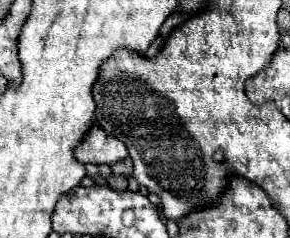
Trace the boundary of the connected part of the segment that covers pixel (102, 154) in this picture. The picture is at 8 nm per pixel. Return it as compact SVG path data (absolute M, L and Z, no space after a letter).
M97 123L91 125L87 135L83 137L83 141L75 149L77 161L93 163L93 165L99 165L99 163L111 165L111 163L121 161L125 157L127 157L125 145L117 137L105 133Z

